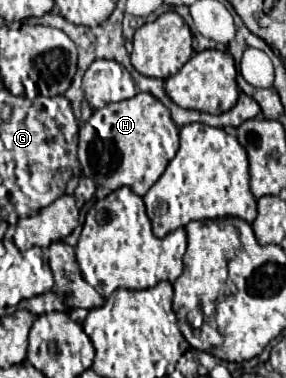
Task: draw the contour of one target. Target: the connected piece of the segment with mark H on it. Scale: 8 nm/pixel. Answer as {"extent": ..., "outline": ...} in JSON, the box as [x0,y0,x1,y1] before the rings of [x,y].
{"extent":[79,93,179,197],"outline":[[[139,93],[133,99],[119,101],[119,103],[107,103],[105,107],[93,111],[93,115],[79,129],[79,163],[83,175],[93,179],[95,185],[99,187],[107,187],[107,189],[129,187],[133,193],[141,197],[161,177],[167,163],[175,157],[177,147],[179,147],[179,129],[173,123],[169,109],[161,101],[153,99],[149,93]]]}

